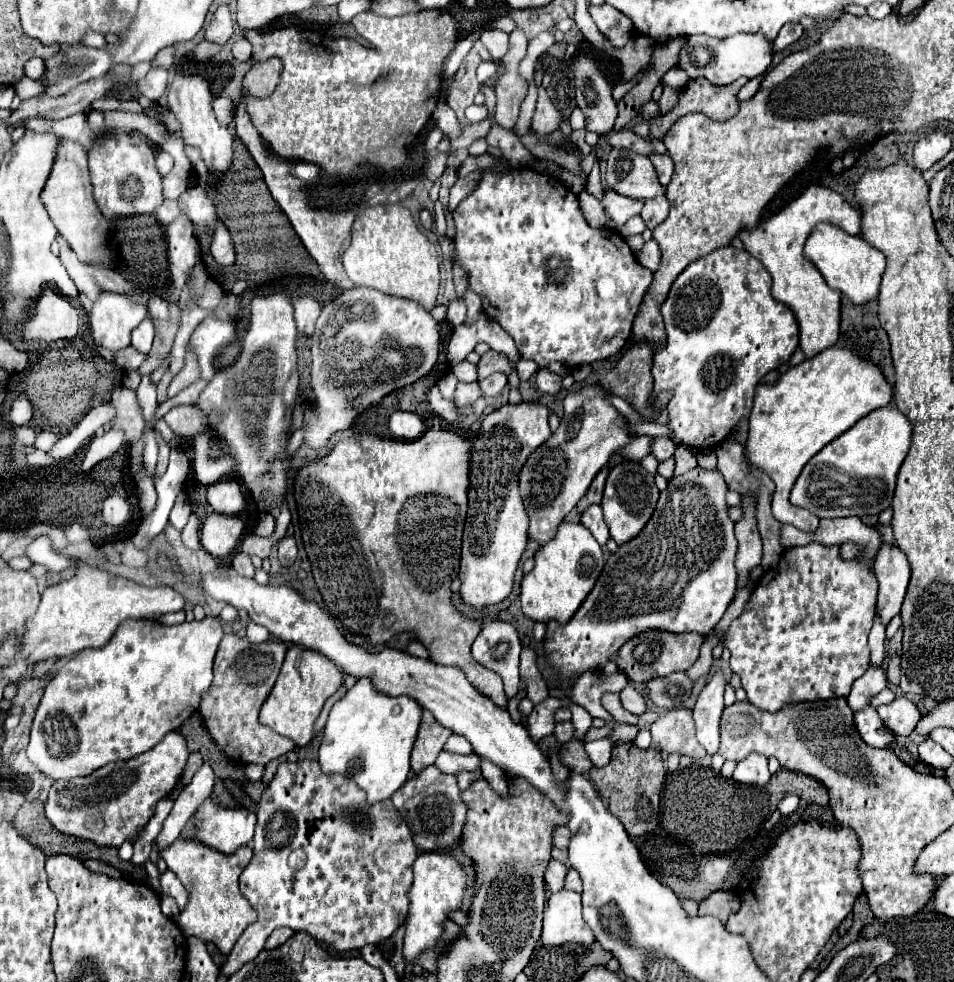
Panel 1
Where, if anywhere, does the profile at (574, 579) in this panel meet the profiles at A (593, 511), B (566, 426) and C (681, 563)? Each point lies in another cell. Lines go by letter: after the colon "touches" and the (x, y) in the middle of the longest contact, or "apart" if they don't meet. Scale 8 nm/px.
A: touches (591, 533)
B: touches (555, 533)
C: touches (581, 602)

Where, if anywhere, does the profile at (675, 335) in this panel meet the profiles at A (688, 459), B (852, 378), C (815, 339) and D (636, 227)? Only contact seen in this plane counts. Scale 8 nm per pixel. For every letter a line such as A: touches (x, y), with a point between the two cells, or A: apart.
A: touches (687, 447)
B: touches (753, 398)
C: touches (772, 295)
D: apart

